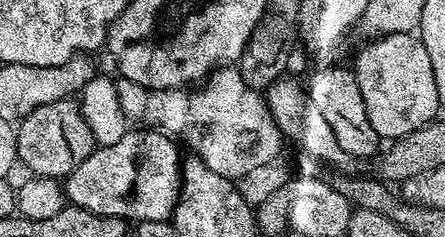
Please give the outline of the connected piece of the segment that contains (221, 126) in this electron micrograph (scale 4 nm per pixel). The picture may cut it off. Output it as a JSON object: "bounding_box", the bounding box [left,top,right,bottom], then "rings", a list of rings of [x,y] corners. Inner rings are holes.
{"bounding_box":[116,68,282,179],"rings":[[[217,68],[208,74],[202,87],[147,89],[133,81],[121,80],[116,91],[129,122],[143,123],[173,139],[184,140],[192,148],[189,150],[202,158],[210,171],[218,171],[218,175],[239,179],[254,167],[270,164],[280,157],[282,136],[265,98],[261,90],[244,83],[239,68]]]}

